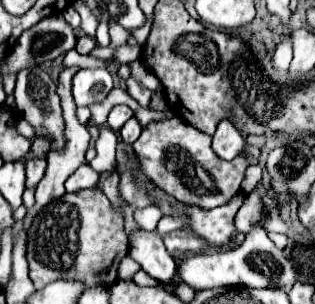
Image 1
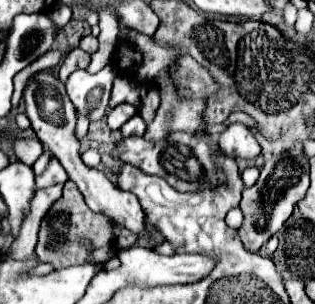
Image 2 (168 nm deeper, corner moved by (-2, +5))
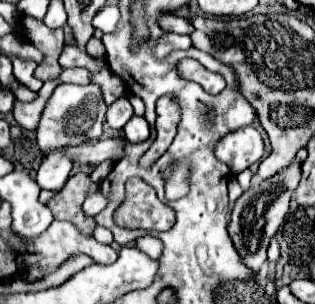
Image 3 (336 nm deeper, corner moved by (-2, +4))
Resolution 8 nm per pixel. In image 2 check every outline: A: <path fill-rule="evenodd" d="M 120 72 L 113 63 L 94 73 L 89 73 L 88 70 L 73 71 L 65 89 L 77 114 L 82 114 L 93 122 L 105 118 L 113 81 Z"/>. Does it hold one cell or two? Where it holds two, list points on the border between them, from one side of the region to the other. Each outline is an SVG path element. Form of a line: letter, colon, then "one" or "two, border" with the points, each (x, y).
A: one

